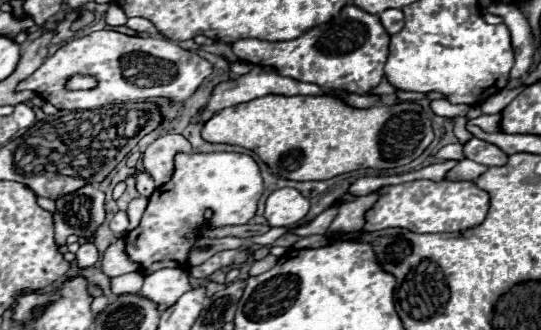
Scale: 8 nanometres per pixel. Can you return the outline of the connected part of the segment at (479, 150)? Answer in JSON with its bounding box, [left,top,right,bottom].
[465,138,507,166]

